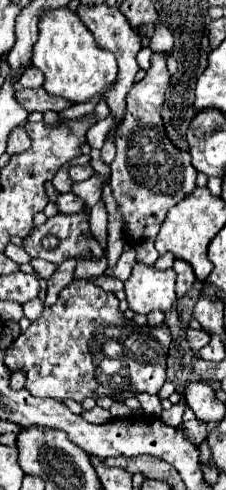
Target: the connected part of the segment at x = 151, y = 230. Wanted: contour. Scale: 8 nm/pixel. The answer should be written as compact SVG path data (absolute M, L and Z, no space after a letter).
M169 54L151 56L151 68L145 78L129 90L123 122L119 122L115 130L117 156L111 162L109 186L113 188L113 196L123 212L123 230L129 242L155 238L169 208L195 190L197 170L191 164L189 152L177 150L163 132L161 106L171 78L167 58Z

